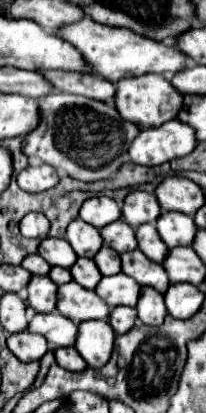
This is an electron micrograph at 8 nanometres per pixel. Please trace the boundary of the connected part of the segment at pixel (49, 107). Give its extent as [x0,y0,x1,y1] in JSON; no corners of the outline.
[24,94,140,182]

